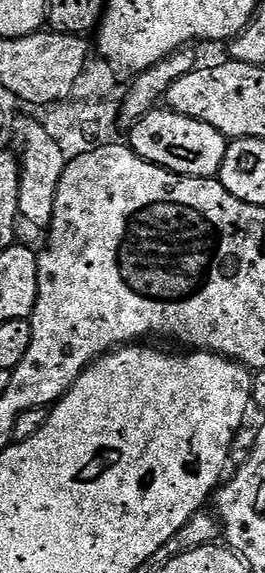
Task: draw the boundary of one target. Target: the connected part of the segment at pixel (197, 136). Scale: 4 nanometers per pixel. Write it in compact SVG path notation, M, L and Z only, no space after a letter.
M155 107L130 130L130 148L142 159L172 173L187 177L216 177L228 150L229 138L224 137L210 123L178 115L173 109Z

